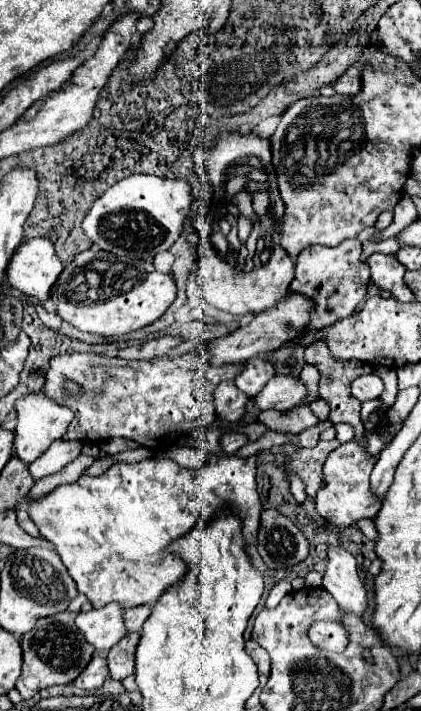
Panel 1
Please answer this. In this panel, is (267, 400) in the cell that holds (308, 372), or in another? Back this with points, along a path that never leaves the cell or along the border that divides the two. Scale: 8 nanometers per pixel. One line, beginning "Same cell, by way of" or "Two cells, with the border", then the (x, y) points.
Two cells, with the border (295, 407), (305, 399), (306, 393), (308, 393), (308, 388), (301, 380), (300, 375)

